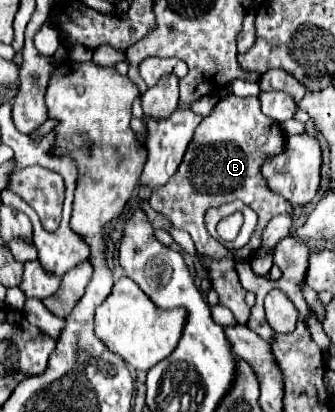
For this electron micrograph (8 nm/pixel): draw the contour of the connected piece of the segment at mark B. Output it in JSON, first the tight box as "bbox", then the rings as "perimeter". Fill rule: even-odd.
{"bbox":[150,95,292,261],"perimeter":[[[236,95],[222,97],[214,105],[212,113],[204,117],[202,125],[196,129],[178,173],[164,187],[152,193],[150,205],[154,211],[162,213],[176,229],[188,231],[192,235],[198,253],[218,261],[224,253],[216,253],[216,241],[208,235],[206,227],[202,225],[202,217],[210,207],[218,207],[222,203],[230,203],[236,199],[244,201],[258,215],[256,233],[248,243],[252,251],[226,253],[226,257],[230,255],[232,259],[252,261],[252,257],[262,247],[262,233],[270,223],[270,219],[274,219],[276,215],[292,213],[292,205],[284,197],[272,193],[260,173],[260,165],[264,163],[264,159],[268,155],[280,153],[282,145],[284,145],[284,133],[280,131],[280,125],[276,121],[262,115],[258,97],[236,97]]]}

